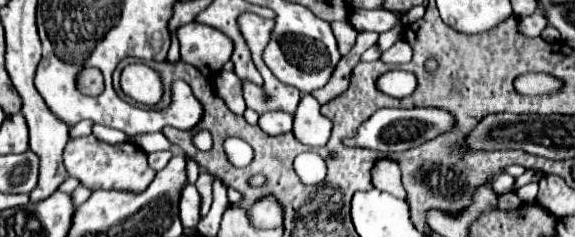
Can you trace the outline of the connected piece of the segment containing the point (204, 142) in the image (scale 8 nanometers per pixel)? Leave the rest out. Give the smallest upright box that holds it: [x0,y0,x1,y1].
[193,130,213,151]

